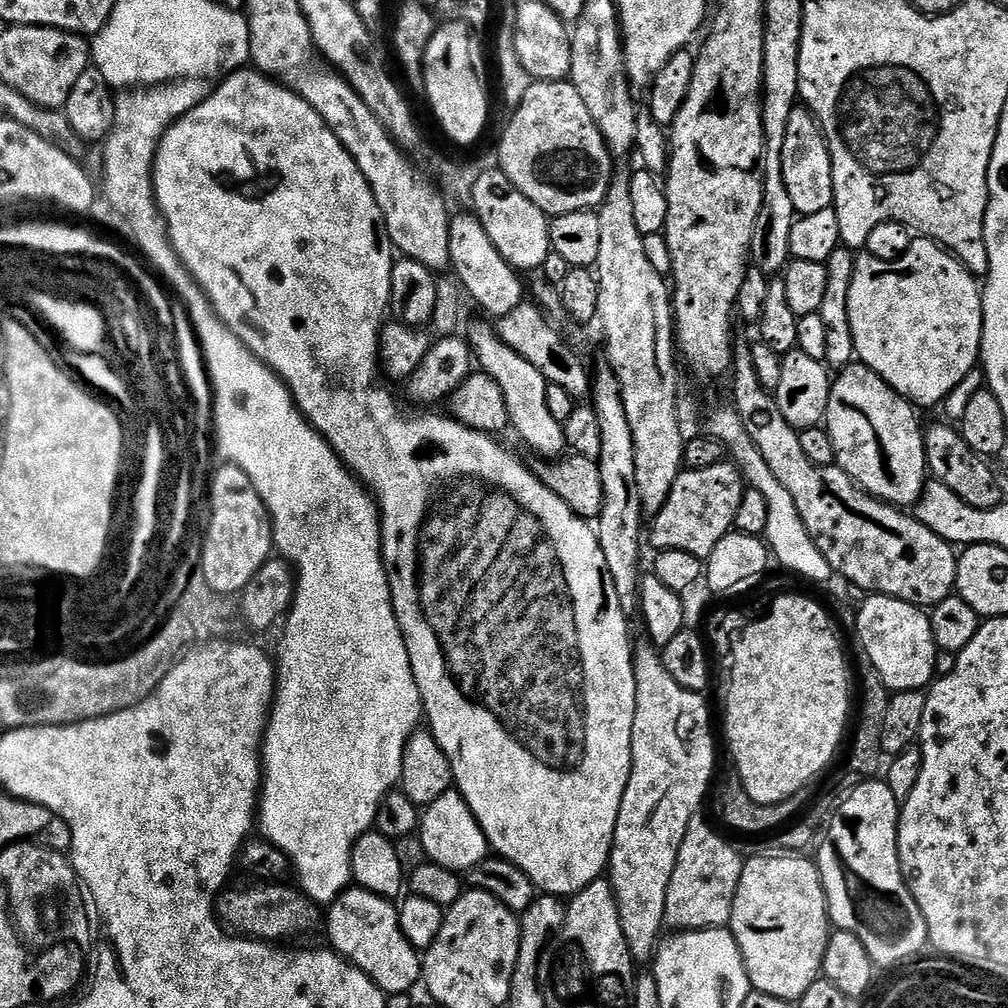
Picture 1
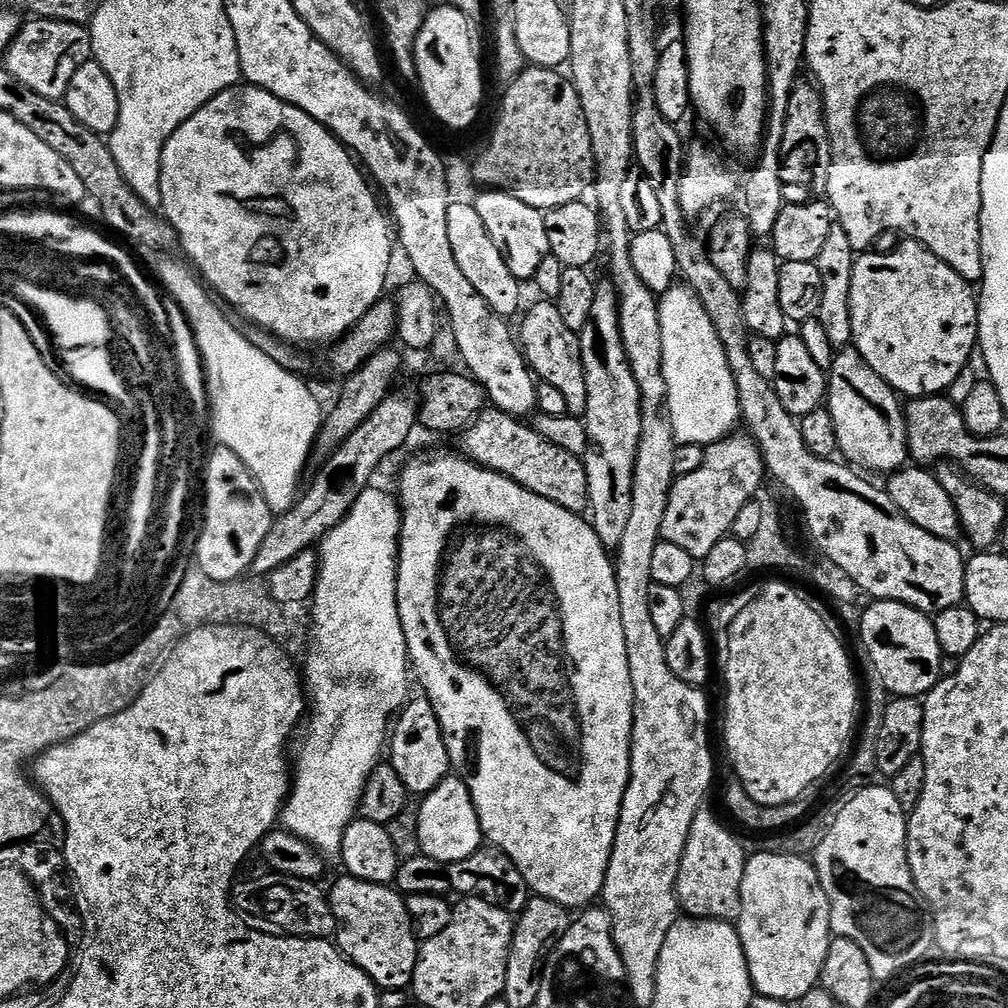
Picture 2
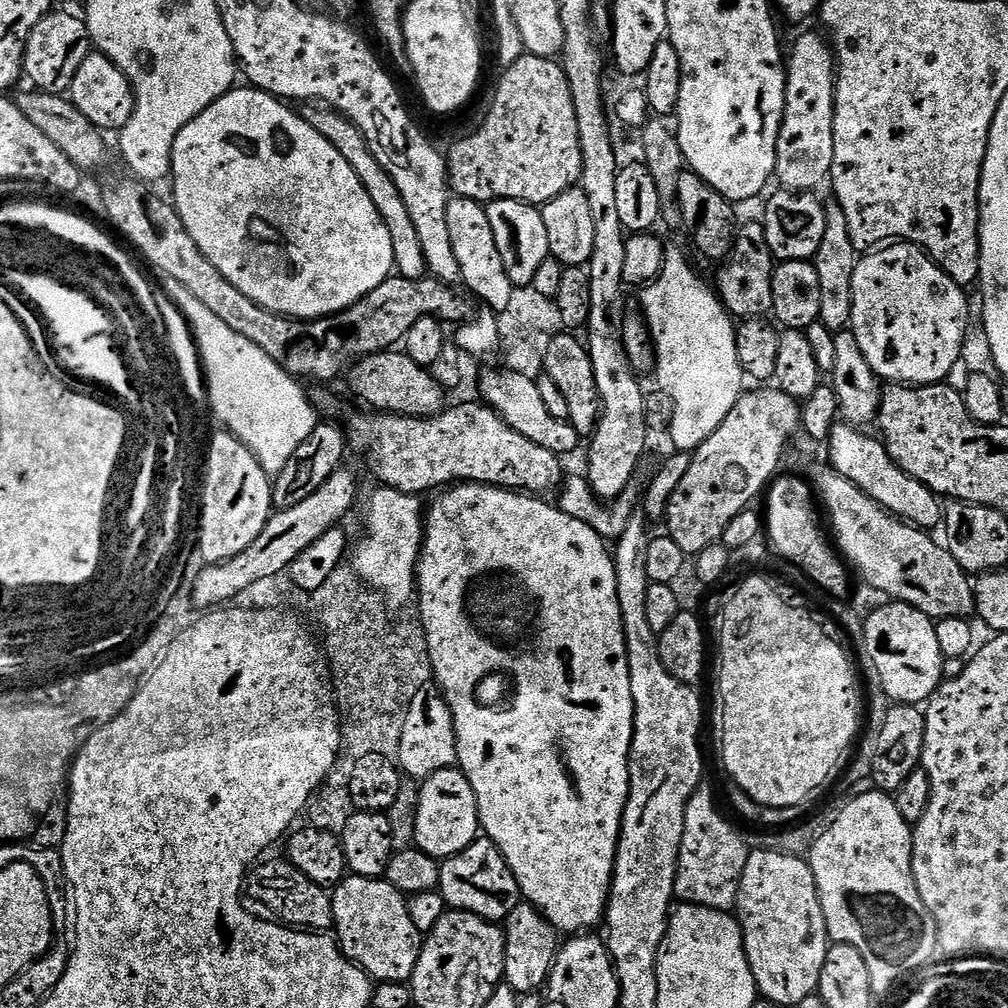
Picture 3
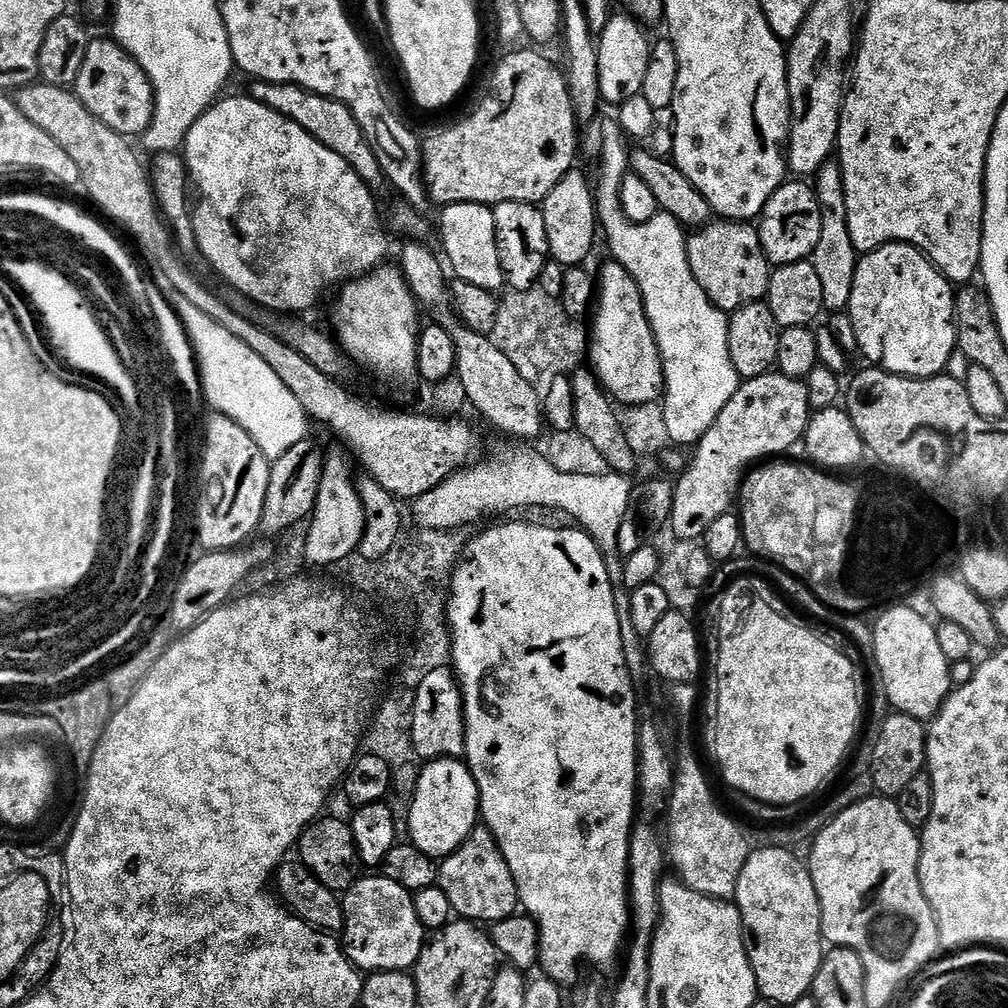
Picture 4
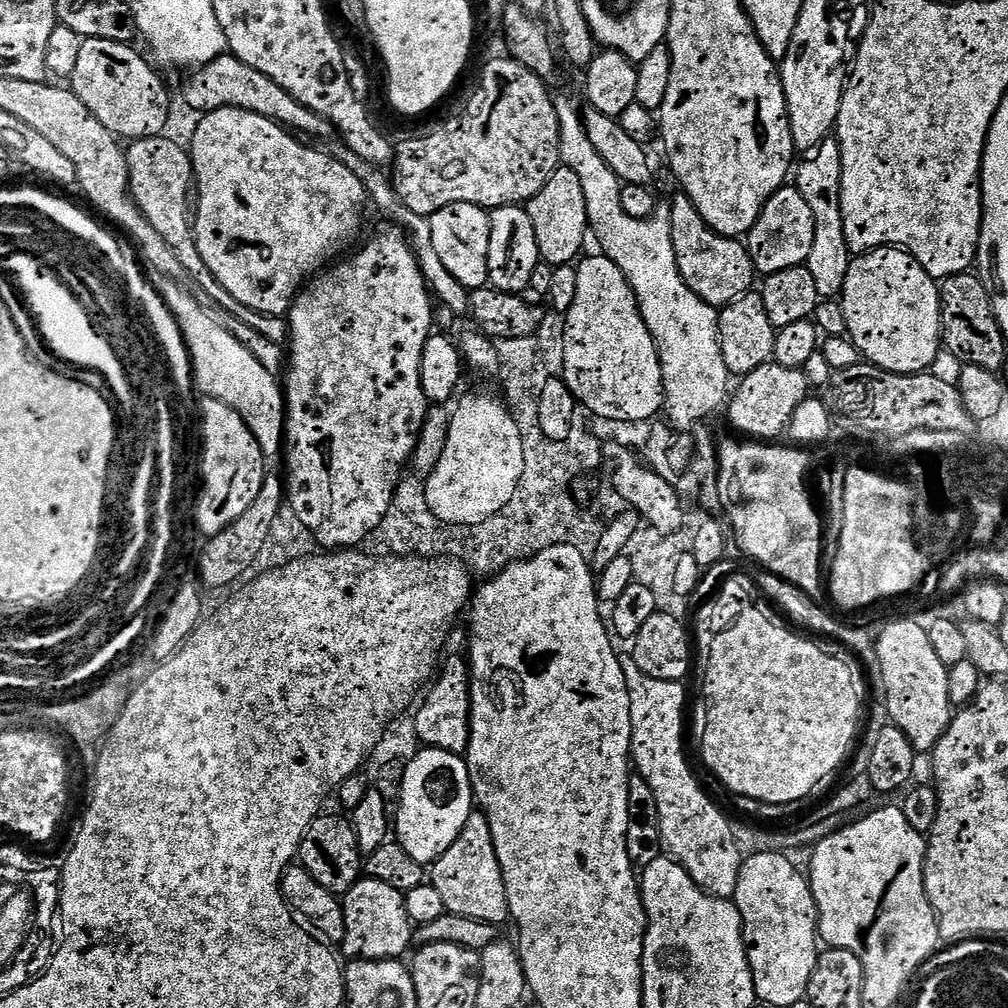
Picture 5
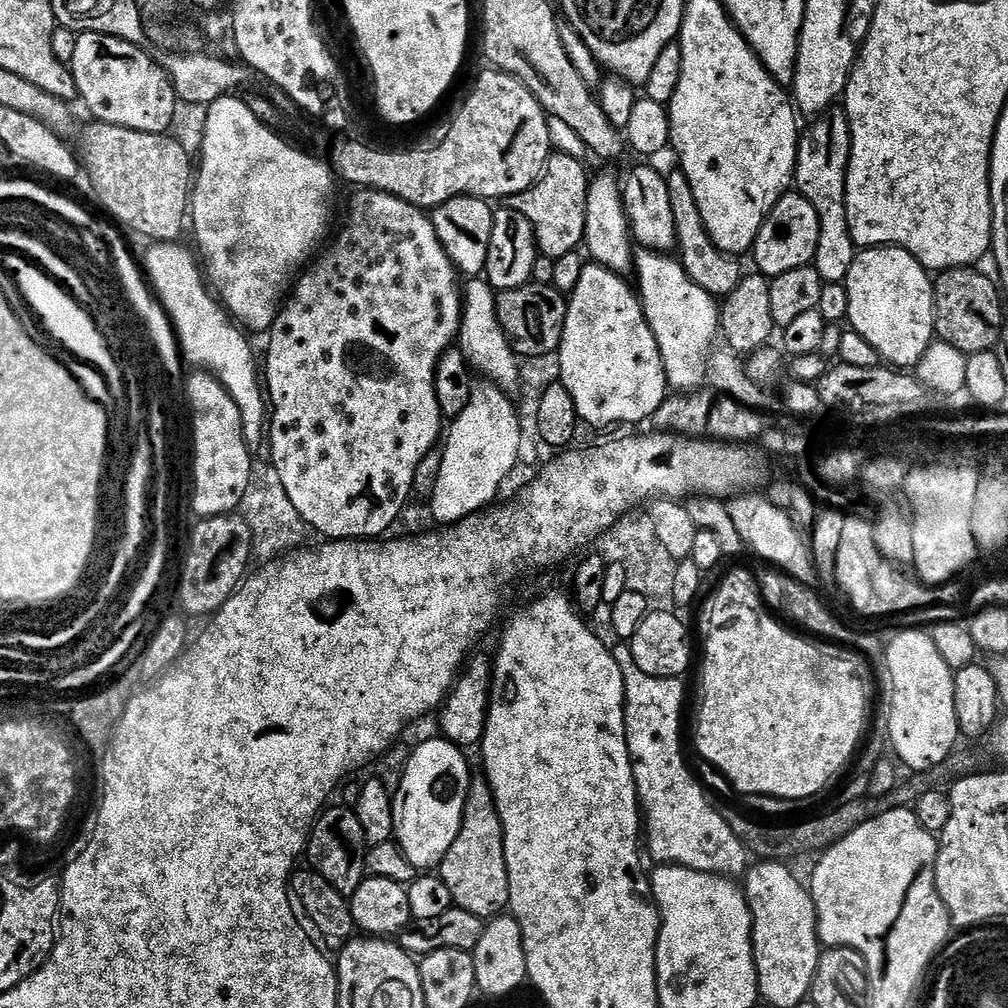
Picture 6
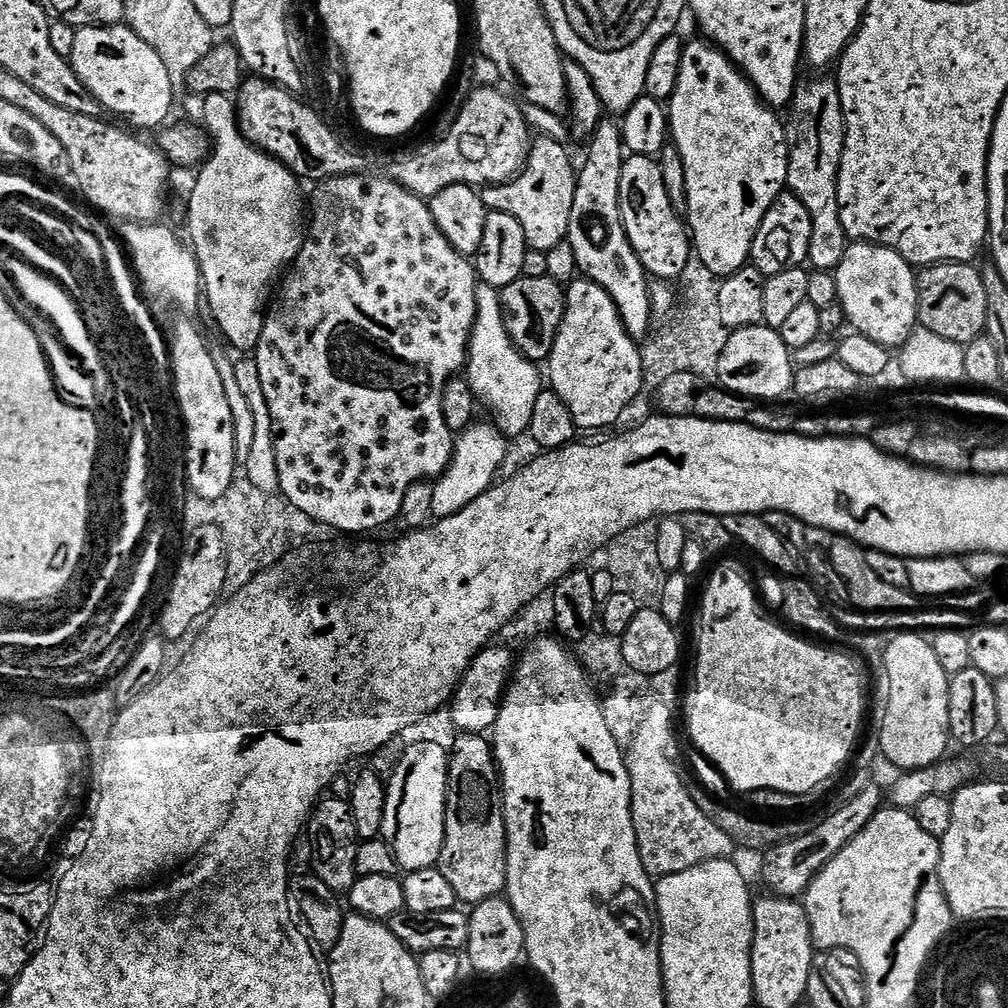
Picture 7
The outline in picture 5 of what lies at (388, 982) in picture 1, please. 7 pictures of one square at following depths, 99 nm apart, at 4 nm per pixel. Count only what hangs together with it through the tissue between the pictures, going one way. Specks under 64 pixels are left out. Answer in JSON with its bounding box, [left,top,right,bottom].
[342,878,414,960]

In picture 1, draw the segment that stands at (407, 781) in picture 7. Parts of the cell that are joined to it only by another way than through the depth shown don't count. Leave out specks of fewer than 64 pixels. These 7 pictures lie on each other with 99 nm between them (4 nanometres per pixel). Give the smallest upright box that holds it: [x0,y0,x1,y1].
[418,790,490,874]

